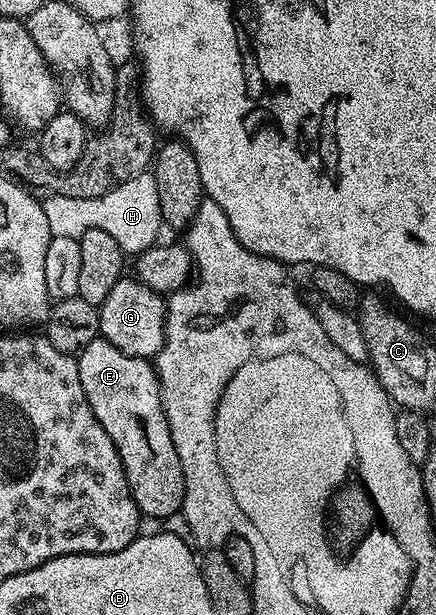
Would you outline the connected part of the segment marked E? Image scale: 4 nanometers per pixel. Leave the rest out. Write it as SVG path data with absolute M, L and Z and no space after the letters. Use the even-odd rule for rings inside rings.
M103 338L82 348L76 361L83 394L87 394L87 402L95 418L99 418L99 426L103 426L107 438L115 442L138 512L142 517L154 516L157 520L165 520L176 512L178 515L185 506L185 468L179 466L179 454L175 454L175 442L171 442L156 367L146 357L125 354Z

